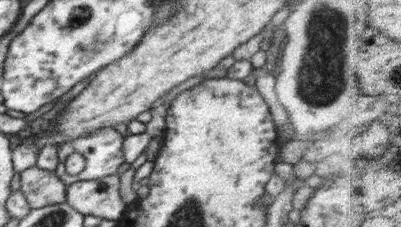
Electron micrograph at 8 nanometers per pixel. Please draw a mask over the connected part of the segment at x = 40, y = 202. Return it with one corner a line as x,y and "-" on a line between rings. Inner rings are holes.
37,166
21,173
20,191
30,209
66,203
67,187
54,171
41,170

